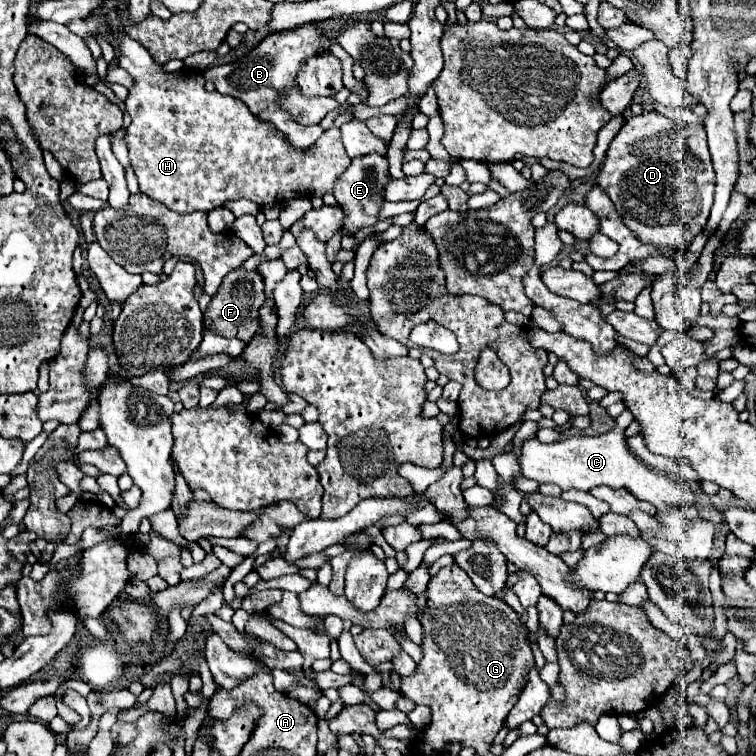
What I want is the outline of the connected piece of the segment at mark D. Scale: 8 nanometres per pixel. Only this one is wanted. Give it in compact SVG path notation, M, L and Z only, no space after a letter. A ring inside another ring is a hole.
M644 112L632 116L610 142L604 164L596 176L596 184L604 188L626 226L634 230L642 242L650 242L664 248L688 246L694 236L702 232L702 226L706 224L712 208L714 194L714 172L704 126L670 120L660 112Z

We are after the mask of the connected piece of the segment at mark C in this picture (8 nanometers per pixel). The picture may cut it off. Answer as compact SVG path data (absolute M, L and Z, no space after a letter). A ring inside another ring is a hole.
M622 412L616 418L616 428L602 436L574 436L566 440L558 440L552 444L542 444L540 440L526 440L520 454L520 468L522 476L536 480L538 484L556 484L562 490L582 490L588 492L596 486L610 486L610 488L628 488L638 500L646 500L656 506L662 514L670 512L672 508L694 508L698 506L696 492L690 490L686 482L678 484L672 478L650 470L642 460L638 460L626 446L624 430L632 422L630 412Z

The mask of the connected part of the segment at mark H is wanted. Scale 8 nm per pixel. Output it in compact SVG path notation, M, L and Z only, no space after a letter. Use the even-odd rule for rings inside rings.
M110 10L102 16L98 24L98 36L112 42L114 36L110 30L116 30L116 36L122 40L120 44L120 66L132 74L136 84L128 90L128 98L124 102L126 112L132 118L124 140L128 142L132 170L140 182L142 194L160 200L168 208L180 214L190 212L208 212L212 208L222 206L228 200L252 200L258 206L268 206L294 198L322 198L324 194L334 194L334 186L338 176L348 168L350 158L340 144L340 128L330 128L320 138L316 148L308 148L308 152L296 152L284 134L276 130L272 124L256 118L242 100L232 96L224 96L220 92L206 92L204 76L196 70L177 70L164 72L160 64L156 64L150 54L132 38L128 38L120 22L116 20L116 12Z

